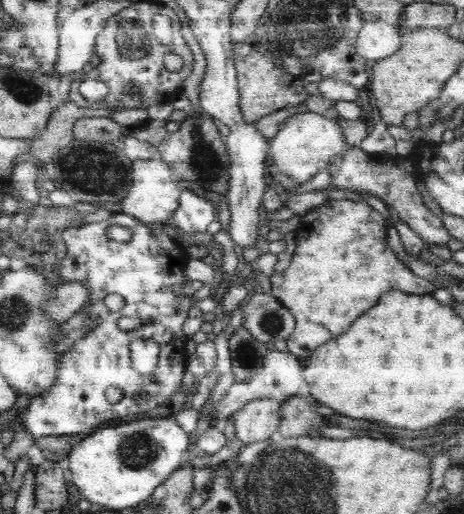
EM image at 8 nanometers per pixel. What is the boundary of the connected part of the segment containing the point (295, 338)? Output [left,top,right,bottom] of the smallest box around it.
[270,198,434,361]

